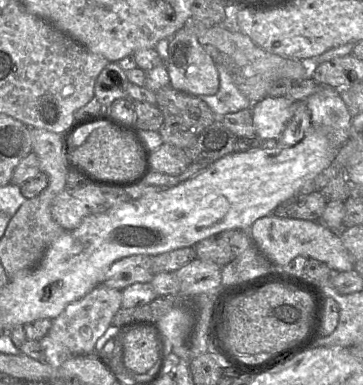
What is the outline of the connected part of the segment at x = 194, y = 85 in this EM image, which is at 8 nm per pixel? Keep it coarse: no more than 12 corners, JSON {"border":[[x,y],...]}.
{"border":[[194,20],[169,38],[170,86],[195,96],[219,90]]}

